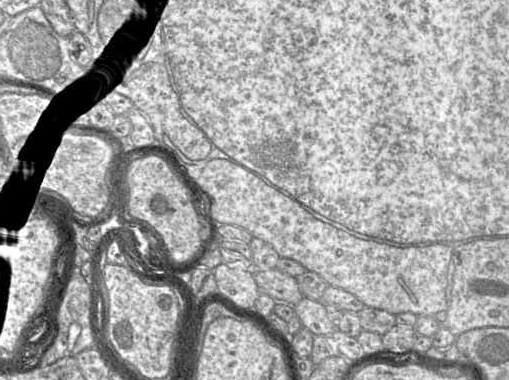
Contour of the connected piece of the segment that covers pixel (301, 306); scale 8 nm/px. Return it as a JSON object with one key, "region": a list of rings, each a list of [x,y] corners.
{"region":[[[306,297],[294,306],[295,316],[302,326],[307,328],[314,336],[330,336],[336,330],[325,310],[321,300],[312,300]]]}

